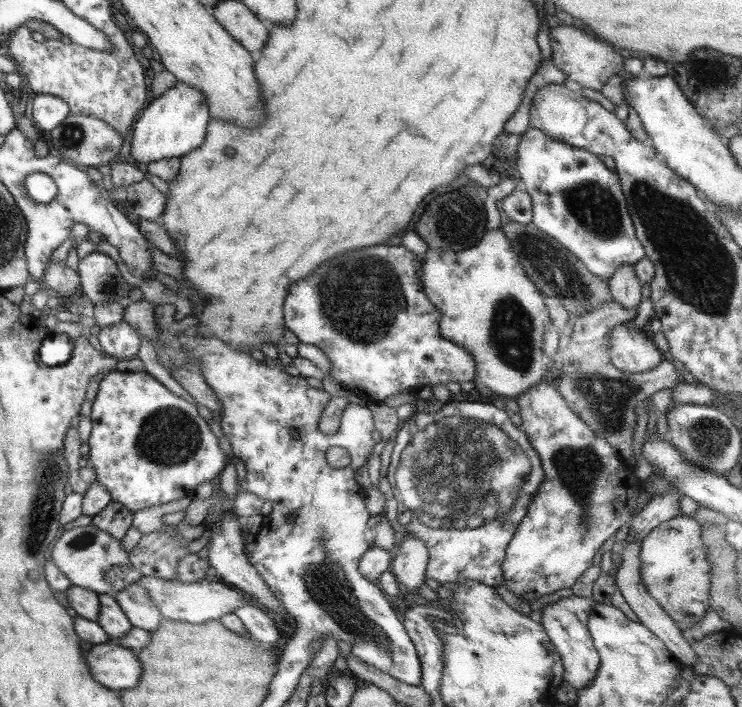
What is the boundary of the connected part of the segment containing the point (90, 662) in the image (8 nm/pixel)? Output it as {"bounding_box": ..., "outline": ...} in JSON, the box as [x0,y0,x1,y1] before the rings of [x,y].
{"bounding_box":[84,641,141,690],"outline":[[[105,641],[92,645],[84,655],[85,666],[91,678],[109,690],[129,690],[141,677],[138,651]]]}

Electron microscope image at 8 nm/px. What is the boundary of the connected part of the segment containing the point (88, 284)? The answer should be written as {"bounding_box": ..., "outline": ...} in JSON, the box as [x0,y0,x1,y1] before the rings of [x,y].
{"bounding_box":[77,250,131,304],"outline":[[[97,250],[78,259],[77,272],[80,276],[80,293],[94,304],[127,297],[131,289],[115,267],[115,261]]]}

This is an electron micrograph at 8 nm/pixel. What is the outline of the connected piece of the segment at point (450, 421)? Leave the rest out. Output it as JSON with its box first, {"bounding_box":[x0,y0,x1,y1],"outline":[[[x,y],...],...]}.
{"bounding_box":[386,401,543,587],"outline":[[[450,401],[444,402],[443,405],[435,412],[425,413],[414,412],[414,414],[397,429],[395,433],[395,444],[391,448],[390,463],[386,471],[386,478],[392,488],[393,496],[397,502],[396,521],[406,532],[415,536],[428,552],[428,562],[424,572],[424,578],[435,580],[435,582],[457,582],[461,579],[473,579],[481,584],[490,587],[497,587],[504,584],[503,572],[501,572],[501,563],[505,557],[505,550],[514,536],[515,530],[522,516],[525,514],[528,503],[531,502],[534,492],[543,480],[543,471],[538,459],[537,453],[527,440],[526,434],[515,427],[508,417],[508,412],[497,409],[490,402],[482,403],[476,401]]]}

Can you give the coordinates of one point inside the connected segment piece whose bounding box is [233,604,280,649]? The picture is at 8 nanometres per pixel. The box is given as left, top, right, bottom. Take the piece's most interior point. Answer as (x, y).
(258, 623)

